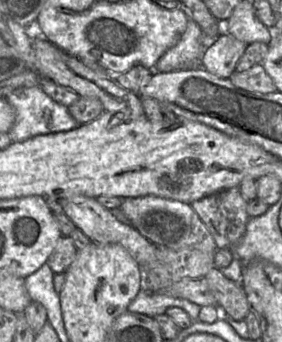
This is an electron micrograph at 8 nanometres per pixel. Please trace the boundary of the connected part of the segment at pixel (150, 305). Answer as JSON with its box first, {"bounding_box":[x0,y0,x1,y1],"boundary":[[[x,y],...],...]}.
{"bounding_box":[127,288,201,322],"boundary":[[[142,288],[128,305],[127,311],[155,318],[156,316],[165,314],[169,308],[182,309],[194,322],[198,321],[201,306],[186,299],[176,298],[163,292],[152,292]]]}

